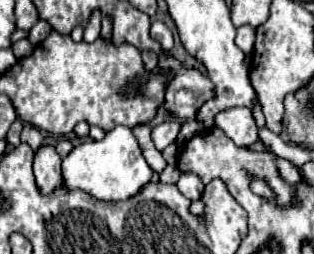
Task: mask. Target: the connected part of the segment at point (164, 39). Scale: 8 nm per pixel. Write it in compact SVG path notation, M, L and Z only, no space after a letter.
M155 19L151 23L151 37L161 45L163 51L169 51L173 47L173 33L171 33L171 29L159 19Z

